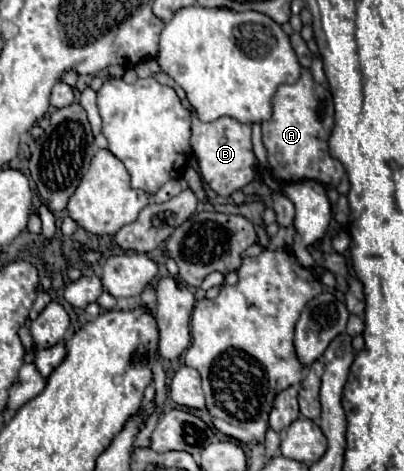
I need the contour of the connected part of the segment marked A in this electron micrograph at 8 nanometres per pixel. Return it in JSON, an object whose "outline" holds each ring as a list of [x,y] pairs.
{"outline":[[[303,69],[297,83],[279,87],[273,99],[273,115],[271,119],[263,121],[261,127],[269,167],[279,181],[291,183],[311,179],[329,187],[339,185],[341,177],[345,175],[345,167],[329,155],[329,135],[335,127],[331,91],[315,83],[309,69]]]}

